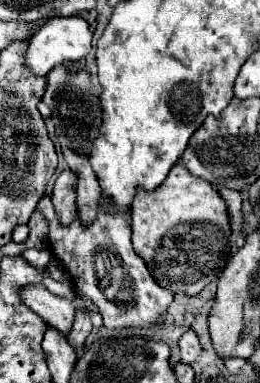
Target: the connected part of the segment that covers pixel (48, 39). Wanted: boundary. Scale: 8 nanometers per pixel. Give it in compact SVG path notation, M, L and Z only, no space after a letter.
M53 17L33 37L27 51L27 65L35 75L47 75L55 65L63 61L79 61L91 49L91 27L83 17Z

